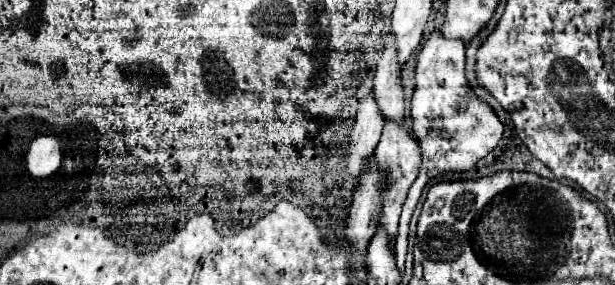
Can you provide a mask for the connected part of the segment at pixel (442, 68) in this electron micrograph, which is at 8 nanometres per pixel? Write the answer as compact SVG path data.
M441 30L431 32L425 40L415 70L417 86L411 98L411 118L413 118L413 134L419 138L421 144L421 170L413 186L409 188L407 200L403 204L403 214L399 220L399 232L395 238L395 254L397 266L405 268L405 254L407 254L407 234L409 234L409 220L411 214L421 198L425 184L449 170L469 170L487 156L503 134L503 124L495 116L493 108L483 102L475 90L469 86L465 76L465 42L461 38L451 40L441 34Z

